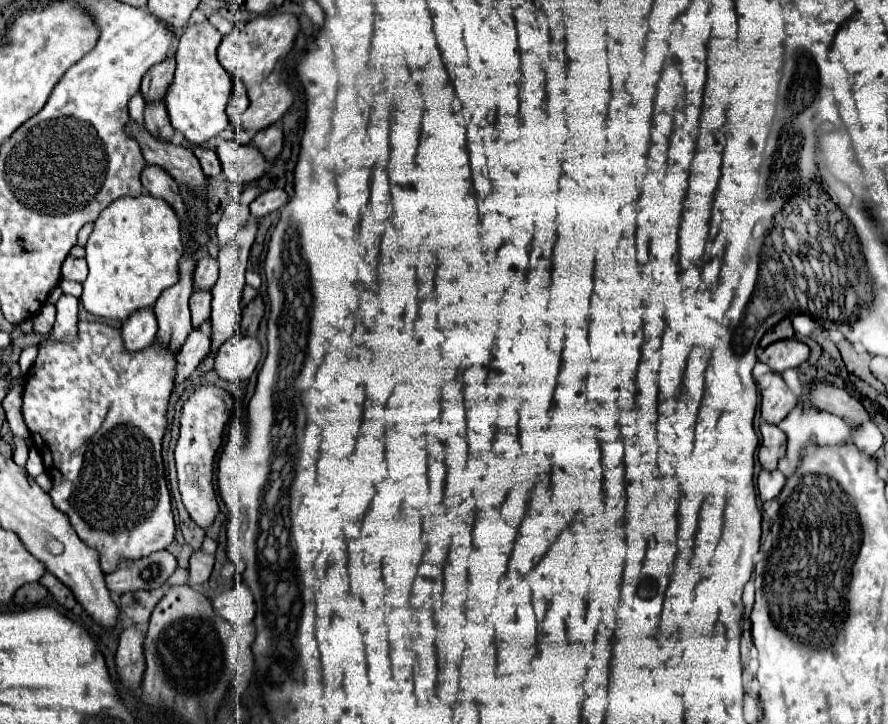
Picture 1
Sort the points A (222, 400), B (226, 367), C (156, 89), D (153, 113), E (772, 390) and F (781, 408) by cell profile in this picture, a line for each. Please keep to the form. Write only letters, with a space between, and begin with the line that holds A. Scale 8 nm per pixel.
A
B
C
D
E F

